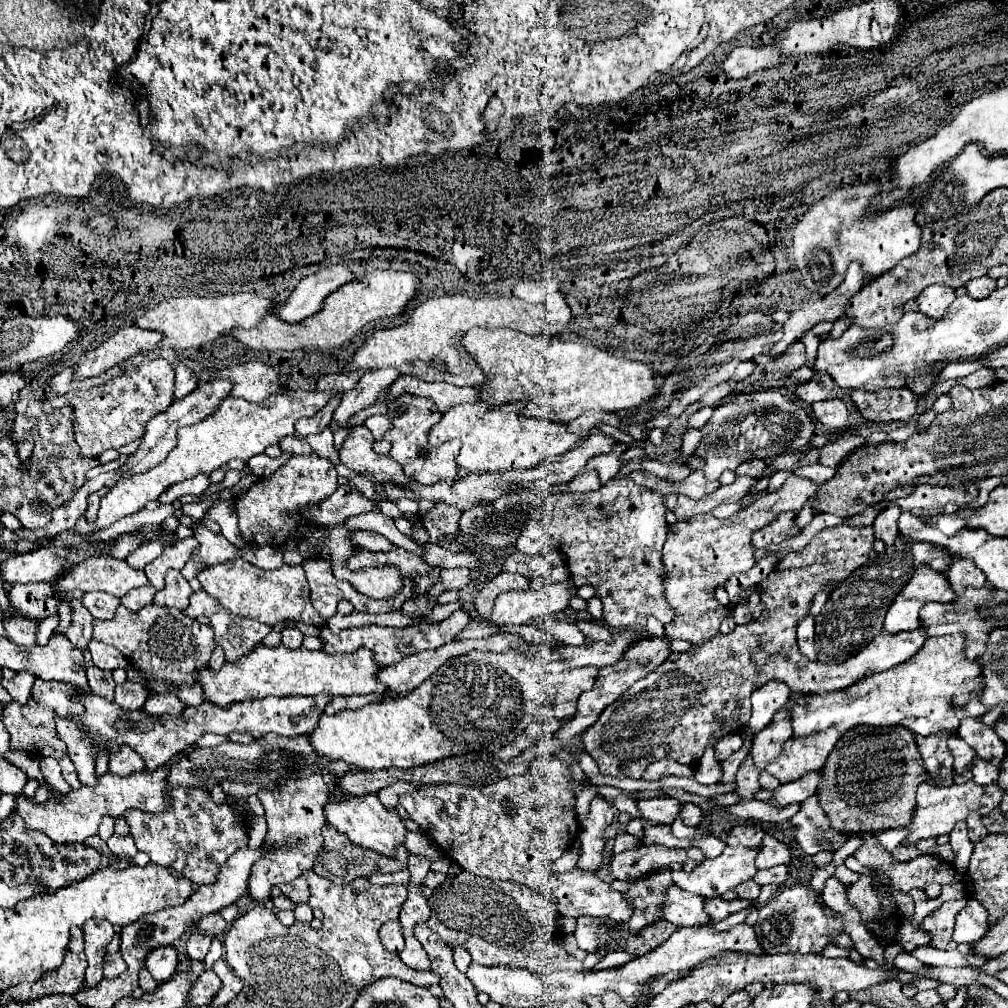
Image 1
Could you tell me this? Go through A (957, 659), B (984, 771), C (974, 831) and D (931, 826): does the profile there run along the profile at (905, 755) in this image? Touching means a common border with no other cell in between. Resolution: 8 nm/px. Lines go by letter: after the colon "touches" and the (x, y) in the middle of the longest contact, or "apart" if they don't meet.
A: touches (880, 727)
B: apart
C: apart
D: touches (915, 802)

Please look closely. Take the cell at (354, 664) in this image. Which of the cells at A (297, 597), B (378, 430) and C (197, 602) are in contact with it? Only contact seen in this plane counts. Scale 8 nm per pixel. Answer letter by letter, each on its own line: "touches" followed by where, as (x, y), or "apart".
A: apart
B: apart
C: touches (243, 655)

